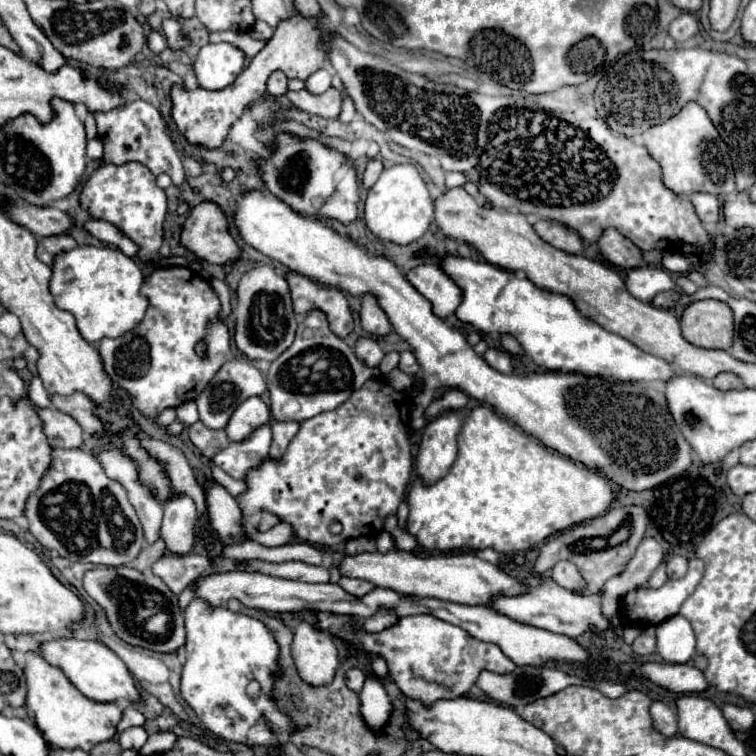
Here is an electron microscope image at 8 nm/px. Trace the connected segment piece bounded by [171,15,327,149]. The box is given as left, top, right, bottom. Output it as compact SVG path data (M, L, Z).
M297 15L293 19L279 23L269 43L251 59L249 67L245 67L241 75L235 79L235 83L231 83L229 87L219 89L219 91L207 91L203 87L185 89L181 85L173 85L171 87L171 101L173 101L171 117L177 129L183 131L189 143L197 143L209 149L221 147L231 125L243 115L245 107L249 107L259 95L265 93L267 77L273 71L281 69L287 77L305 81L313 71L317 71L319 67L327 63L327 55L325 51L319 49L319 41L321 37L317 31L317 19L307 19L307 17Z

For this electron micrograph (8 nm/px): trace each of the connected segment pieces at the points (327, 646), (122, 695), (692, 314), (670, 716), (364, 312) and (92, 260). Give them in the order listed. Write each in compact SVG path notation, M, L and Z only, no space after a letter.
M301 621L295 627L291 657L295 661L299 677L311 685L329 683L339 665L337 647L331 635L307 621Z
M55 639L45 641L41 645L41 655L51 665L59 667L65 677L91 701L97 703L113 703L119 699L139 703L141 691L135 687L135 679L129 673L127 665L113 653L109 647L105 647L99 641L79 641L79 639Z
M717 299L693 301L681 317L683 337L707 349L729 349L733 341L733 311Z
M662 701L651 703L651 715L655 719L655 729L667 737L677 735L677 715L675 711Z
M373 295L361 297L359 317L361 317L361 327L371 335L387 335L391 331L391 323Z
M79 245L63 251L53 261L51 293L55 305L77 319L77 329L85 341L97 343L103 337L119 337L137 327L149 301L139 293L143 273L139 265L115 247Z

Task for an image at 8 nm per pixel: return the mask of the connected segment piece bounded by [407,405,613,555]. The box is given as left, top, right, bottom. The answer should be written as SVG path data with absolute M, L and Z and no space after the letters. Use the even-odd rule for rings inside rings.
M481 405L463 423L459 453L449 473L433 485L415 479L407 501L407 533L417 539L421 549L447 553L493 547L513 555L541 545L557 531L603 515L613 493L601 473L549 451Z

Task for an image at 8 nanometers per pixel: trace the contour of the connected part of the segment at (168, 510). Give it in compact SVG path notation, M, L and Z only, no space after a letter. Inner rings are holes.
M173 495L165 503L165 515L161 523L161 537L167 549L173 553L189 553L199 531L199 519L195 503L189 495Z

